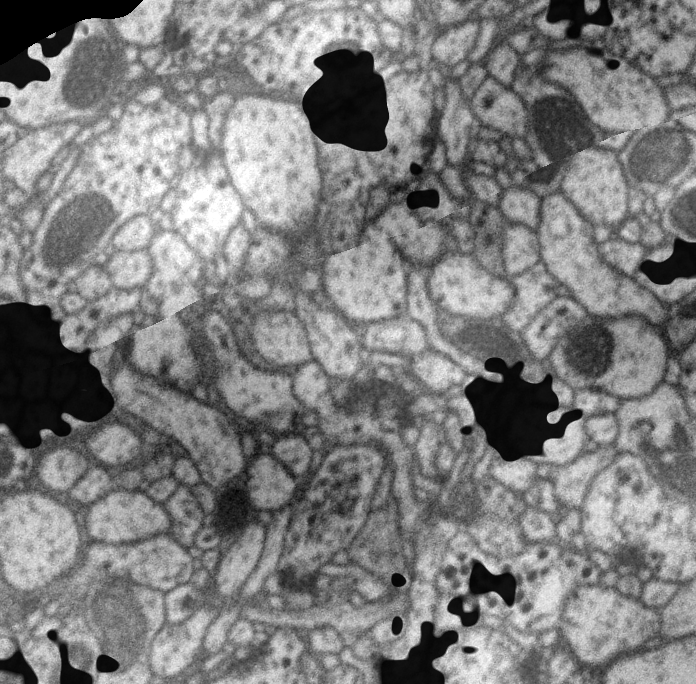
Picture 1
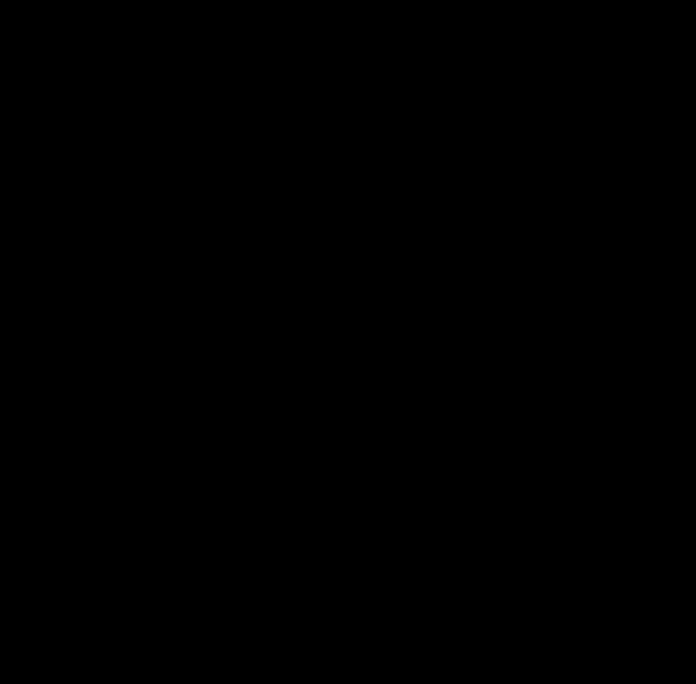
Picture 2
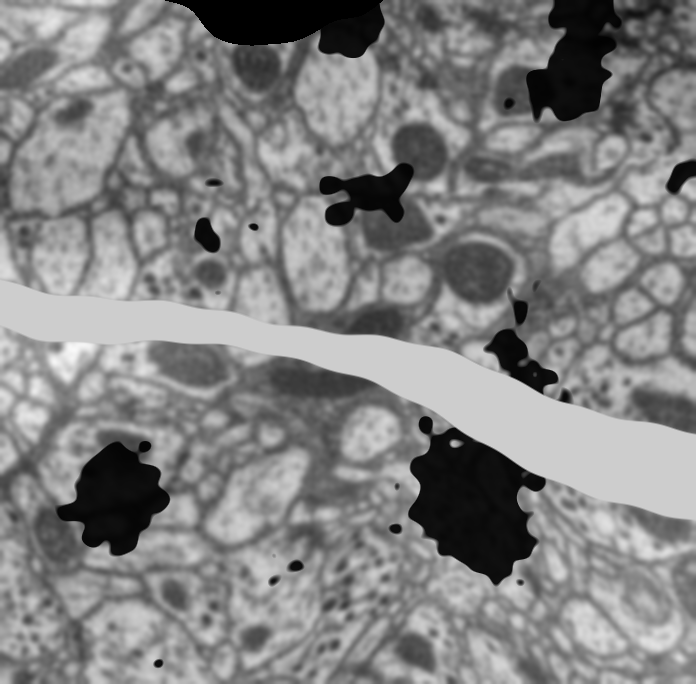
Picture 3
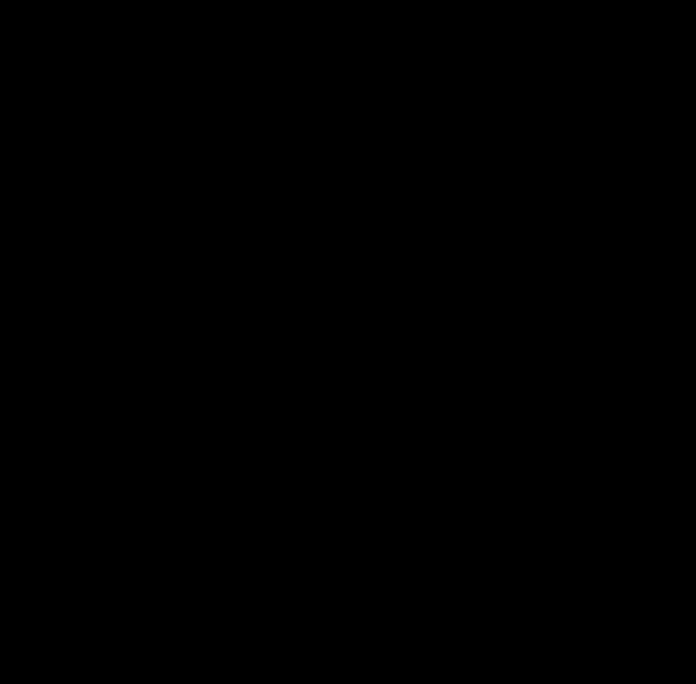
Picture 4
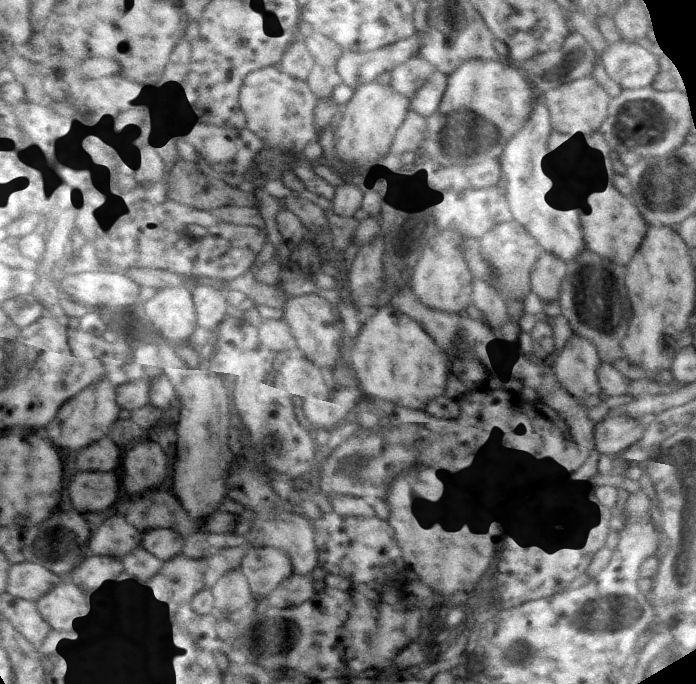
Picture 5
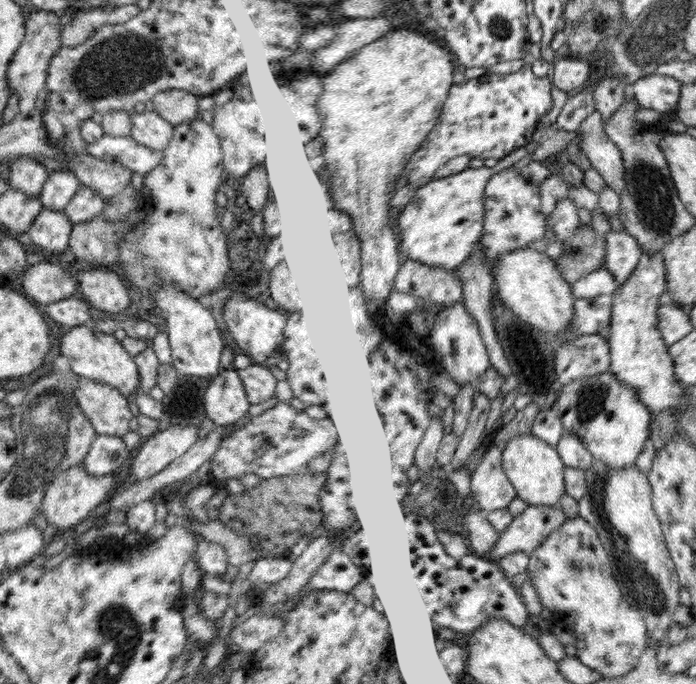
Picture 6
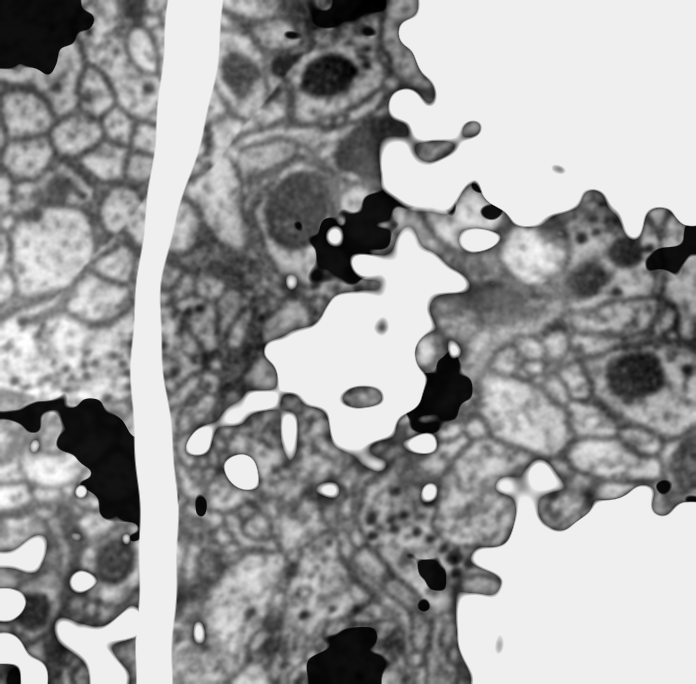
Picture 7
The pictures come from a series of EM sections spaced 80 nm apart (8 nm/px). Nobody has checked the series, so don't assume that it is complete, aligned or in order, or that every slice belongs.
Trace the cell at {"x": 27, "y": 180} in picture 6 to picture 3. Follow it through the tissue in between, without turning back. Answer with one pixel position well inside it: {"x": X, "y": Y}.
{"x": 691, "y": 185}

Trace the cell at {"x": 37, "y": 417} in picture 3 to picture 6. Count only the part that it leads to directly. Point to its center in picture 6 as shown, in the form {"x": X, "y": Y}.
{"x": 673, "y": 324}

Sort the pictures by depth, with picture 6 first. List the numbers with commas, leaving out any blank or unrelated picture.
6, 1, 5, 7, 3

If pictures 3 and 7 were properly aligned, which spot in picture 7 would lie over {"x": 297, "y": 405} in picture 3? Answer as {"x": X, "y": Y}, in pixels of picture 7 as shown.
{"x": 482, "y": 318}

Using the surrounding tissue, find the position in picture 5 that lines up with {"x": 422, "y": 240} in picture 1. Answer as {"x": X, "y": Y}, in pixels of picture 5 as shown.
{"x": 458, "y": 327}

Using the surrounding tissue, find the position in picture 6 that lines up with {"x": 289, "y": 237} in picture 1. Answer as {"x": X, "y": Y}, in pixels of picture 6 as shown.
{"x": 356, "y": 165}

